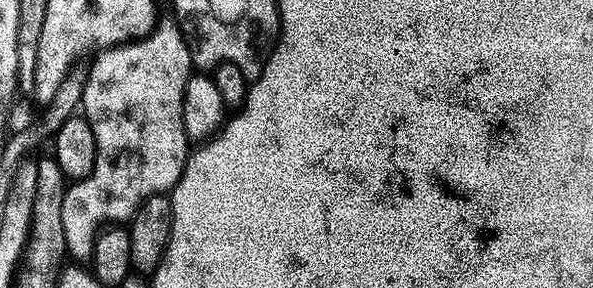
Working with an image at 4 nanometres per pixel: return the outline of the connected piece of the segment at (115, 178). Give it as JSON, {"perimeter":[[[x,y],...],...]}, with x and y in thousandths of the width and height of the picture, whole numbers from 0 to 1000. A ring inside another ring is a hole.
{"perimeter":[[[292,115],[290,132],[290,201],[250,201],[256,188],[255,142],[238,139],[207,160],[185,160],[179,174],[170,174],[160,191],[164,198],[152,215],[148,229],[148,274],[142,295],[142,351],[138,358],[138,403],[152,431],[152,444],[159,458],[159,486],[162,490],[162,566],[152,611],[123,628],[113,649],[105,681],[105,806],[111,806],[111,861],[120,892],[128,903],[148,903],[155,892],[155,865],[162,847],[162,823],[177,792],[187,788],[191,778],[209,778],[228,750],[236,729],[236,712],[258,688],[263,674],[282,677],[298,639],[310,594],[310,573],[317,566],[317,538],[320,531],[320,483],[314,444],[310,441],[310,313],[317,299],[317,278],[327,253],[324,226],[324,198],[320,194],[320,167],[314,153],[309,118]]]}

